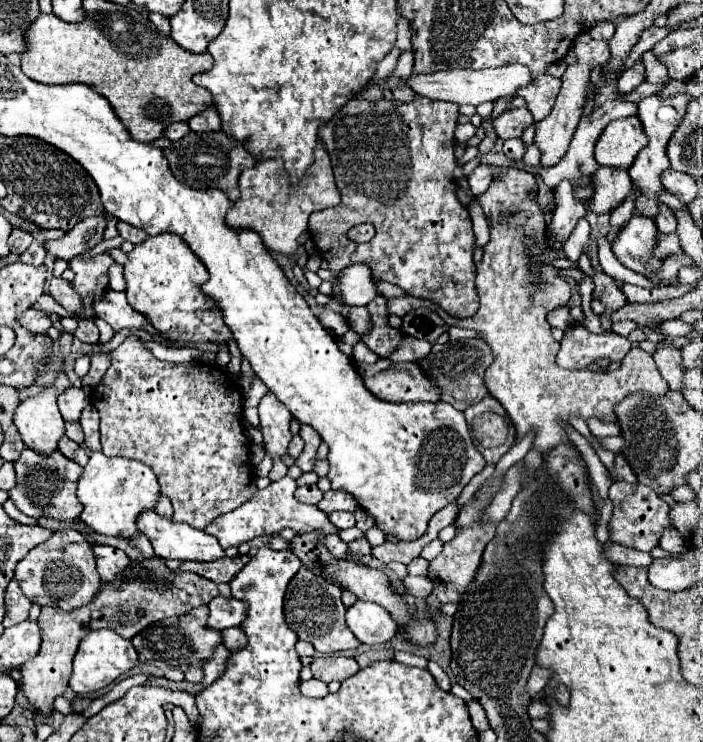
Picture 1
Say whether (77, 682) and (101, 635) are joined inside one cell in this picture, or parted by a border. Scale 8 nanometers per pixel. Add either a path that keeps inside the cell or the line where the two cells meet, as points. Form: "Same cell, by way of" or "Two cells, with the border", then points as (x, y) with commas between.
Same cell, by way of (93, 659)

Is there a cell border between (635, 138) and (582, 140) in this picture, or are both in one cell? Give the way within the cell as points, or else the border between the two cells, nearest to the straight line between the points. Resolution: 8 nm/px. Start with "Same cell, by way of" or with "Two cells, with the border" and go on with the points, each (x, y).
Two cells, with the border (598, 166), (594, 158), (594, 148), (605, 127), (611, 121), (622, 119), (623, 117), (637, 116)

